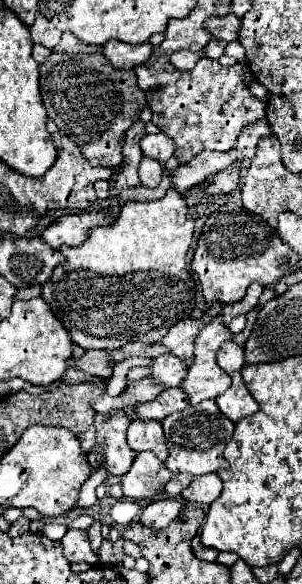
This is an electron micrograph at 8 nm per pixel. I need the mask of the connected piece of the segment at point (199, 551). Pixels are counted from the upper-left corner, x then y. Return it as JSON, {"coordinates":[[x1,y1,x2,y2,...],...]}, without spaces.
{"coordinates":[[194,537,192,539,192,551,198,555,198,559,202,559,202,561,216,561,216,557,218,557,218,551,216,549,210,549,210,547,204,547,202,543,200,543,200,537]]}

